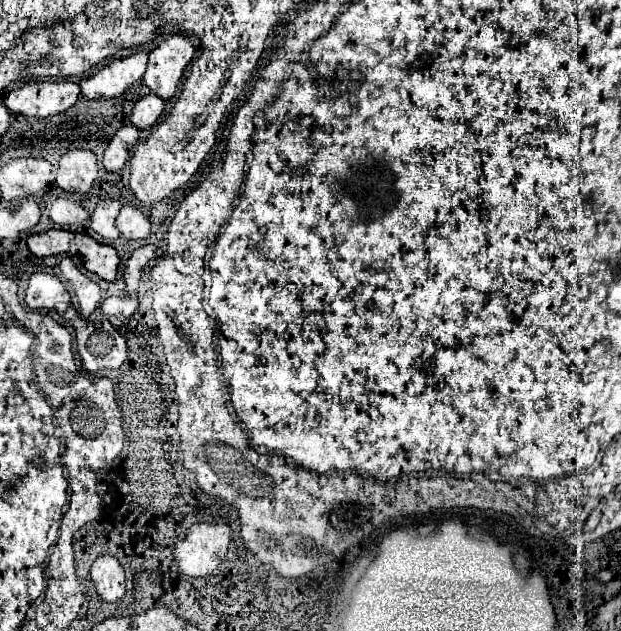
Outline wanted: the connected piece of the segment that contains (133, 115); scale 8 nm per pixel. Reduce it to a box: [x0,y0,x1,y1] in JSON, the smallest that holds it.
[130,94,164,130]

